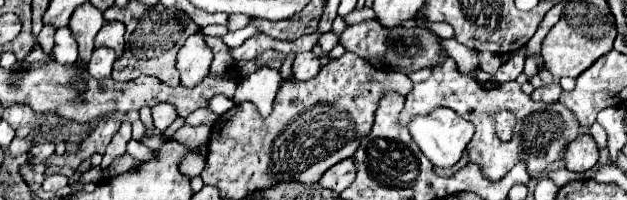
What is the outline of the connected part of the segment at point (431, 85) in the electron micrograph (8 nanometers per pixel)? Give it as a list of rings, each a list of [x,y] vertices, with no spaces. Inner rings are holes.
[[[444,58],[442,62],[438,62],[438,66],[432,68],[432,76],[428,80],[414,84],[414,88],[406,96],[406,106],[400,114],[400,126],[408,126],[410,118],[430,114],[430,110],[436,110],[438,106],[452,108],[458,116],[474,124],[476,132],[474,132],[474,140],[468,146],[468,162],[478,164],[482,174],[486,174],[486,178],[490,178],[492,182],[500,180],[516,162],[522,160],[526,162],[532,178],[546,172],[548,166],[560,156],[560,152],[564,152],[564,148],[574,138],[578,138],[578,128],[580,128],[574,116],[570,114],[570,110],[560,102],[556,104],[534,102],[530,96],[526,96],[520,90],[518,82],[506,82],[494,90],[486,90],[474,78],[460,74],[452,58]],[[498,110],[510,110],[518,118],[514,136],[506,144],[500,142],[494,134],[494,114]]]

